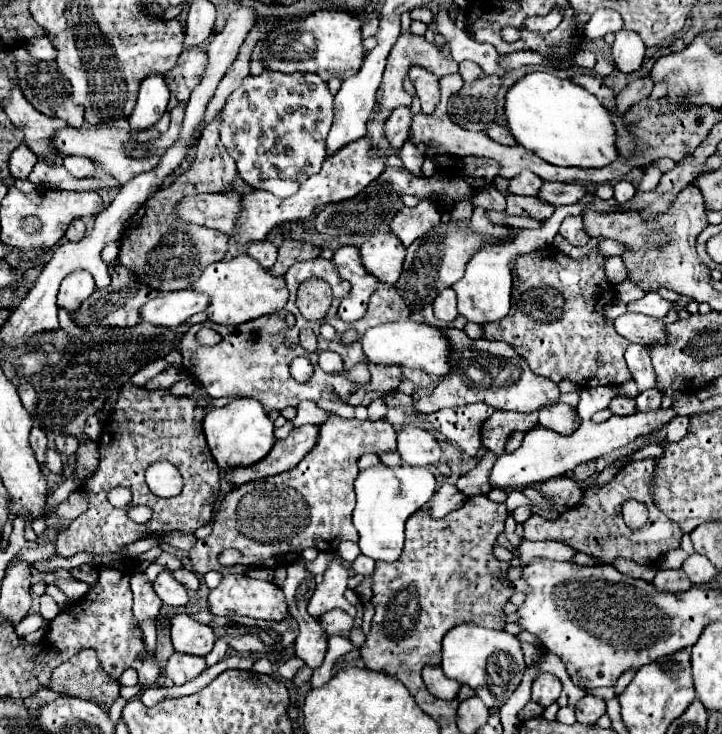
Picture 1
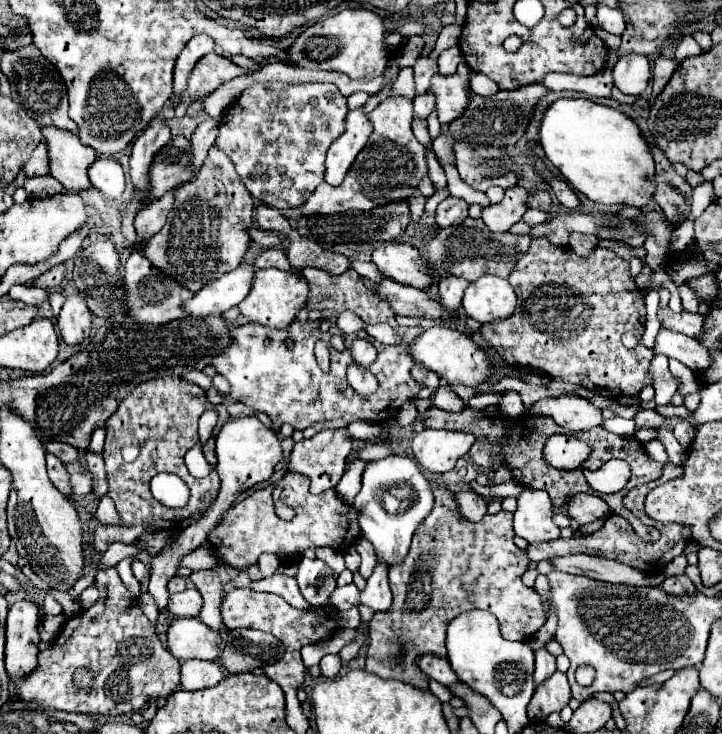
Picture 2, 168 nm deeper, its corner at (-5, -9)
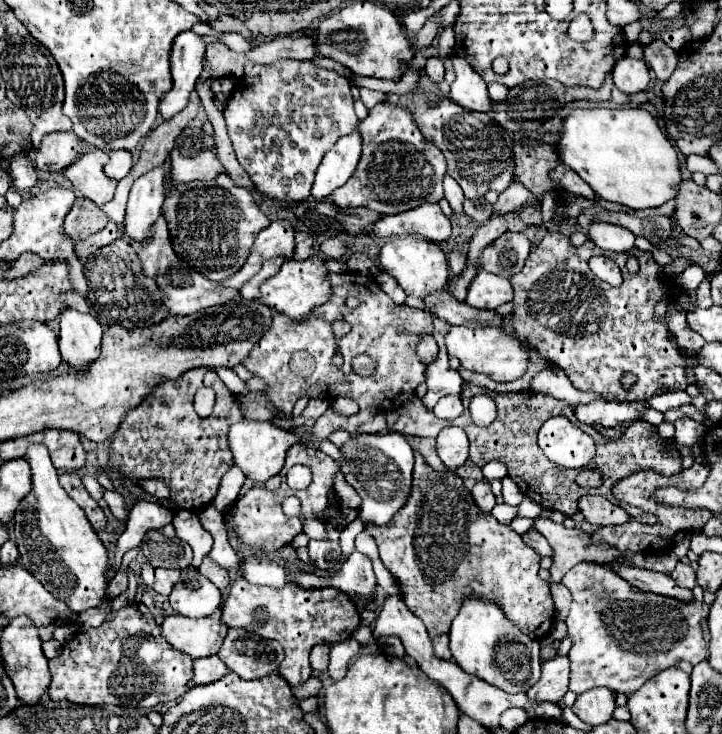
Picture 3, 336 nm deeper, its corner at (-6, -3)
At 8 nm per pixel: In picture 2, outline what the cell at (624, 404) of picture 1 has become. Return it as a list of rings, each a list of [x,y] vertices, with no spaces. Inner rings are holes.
[[[638,410],[636,418],[634,418],[638,428],[642,428],[642,426],[646,426],[646,428],[656,428],[658,426],[660,428],[664,424],[664,420],[666,420],[666,416],[658,414],[656,410]]]

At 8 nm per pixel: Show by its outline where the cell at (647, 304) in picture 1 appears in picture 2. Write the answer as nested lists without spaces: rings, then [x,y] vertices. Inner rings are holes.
[[[662,308],[658,310],[658,318],[662,322],[664,328],[672,328],[676,332],[682,332],[686,336],[700,336],[704,332],[704,314],[696,312],[672,312],[670,308]]]

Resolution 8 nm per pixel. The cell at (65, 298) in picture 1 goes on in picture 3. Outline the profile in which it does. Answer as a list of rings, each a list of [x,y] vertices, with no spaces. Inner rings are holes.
[[[73,308],[61,312],[59,350],[61,358],[73,368],[85,368],[99,356],[103,328],[93,314],[83,314]]]

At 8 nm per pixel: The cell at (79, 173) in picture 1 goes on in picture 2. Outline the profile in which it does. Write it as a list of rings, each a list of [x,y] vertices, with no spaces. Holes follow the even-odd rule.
[[[98,158],[88,170],[94,188],[110,198],[118,198],[124,192],[124,170],[114,158]]]

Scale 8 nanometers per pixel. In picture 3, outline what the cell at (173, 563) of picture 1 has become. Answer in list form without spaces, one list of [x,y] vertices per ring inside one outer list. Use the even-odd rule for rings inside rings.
[[[205,558],[203,564],[197,568],[197,572],[203,574],[205,578],[209,578],[209,580],[211,580],[211,582],[221,590],[221,592],[227,590],[227,586],[229,586],[229,574],[227,574],[225,568],[221,568],[219,564],[215,564],[213,560]]]

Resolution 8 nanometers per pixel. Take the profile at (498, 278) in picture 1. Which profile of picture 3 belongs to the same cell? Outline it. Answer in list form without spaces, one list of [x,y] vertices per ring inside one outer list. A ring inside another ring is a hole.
[[[479,270],[473,278],[469,292],[467,292],[467,304],[481,310],[495,310],[497,306],[513,300],[513,288],[507,278],[493,276],[491,272]]]

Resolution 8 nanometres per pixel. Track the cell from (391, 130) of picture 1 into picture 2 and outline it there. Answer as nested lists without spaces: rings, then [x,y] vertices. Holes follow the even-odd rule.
[[[426,90],[424,94],[418,94],[418,96],[414,98],[414,114],[416,114],[418,118],[428,118],[428,114],[430,114],[432,108],[434,108],[434,104],[436,104],[436,100],[434,100],[432,90]]]

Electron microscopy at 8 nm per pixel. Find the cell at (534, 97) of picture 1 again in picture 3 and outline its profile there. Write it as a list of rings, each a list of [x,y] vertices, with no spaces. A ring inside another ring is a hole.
[[[573,108],[565,118],[559,132],[557,152],[565,166],[575,170],[593,192],[609,202],[617,202],[629,206],[633,210],[639,208],[655,208],[675,198],[677,182],[681,180],[679,172],[679,152],[671,146],[667,136],[659,130],[653,116],[643,108]]]

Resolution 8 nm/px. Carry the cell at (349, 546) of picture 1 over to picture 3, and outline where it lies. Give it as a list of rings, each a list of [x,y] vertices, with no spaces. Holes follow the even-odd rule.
[[[353,552],[343,563],[343,570],[333,578],[325,578],[323,586],[333,586],[345,592],[353,590],[363,596],[373,596],[377,582],[371,568],[371,560],[361,552]]]

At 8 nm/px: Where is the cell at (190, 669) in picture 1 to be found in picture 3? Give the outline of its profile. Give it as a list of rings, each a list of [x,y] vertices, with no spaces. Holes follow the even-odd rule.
[[[219,656],[197,658],[193,662],[193,684],[211,684],[211,682],[223,678],[227,672],[229,672],[229,668],[221,662]]]

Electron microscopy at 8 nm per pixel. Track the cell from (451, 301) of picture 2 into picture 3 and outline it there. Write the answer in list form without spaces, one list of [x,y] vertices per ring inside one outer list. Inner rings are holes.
[[[451,252],[451,256],[449,256],[449,270],[451,270],[449,278],[461,276],[461,272],[465,270],[465,256],[459,254],[459,252]]]

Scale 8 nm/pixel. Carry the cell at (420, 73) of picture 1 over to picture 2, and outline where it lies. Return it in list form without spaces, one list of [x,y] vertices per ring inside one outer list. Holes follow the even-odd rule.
[[[436,74],[432,76],[430,88],[436,92],[436,108],[442,124],[456,120],[468,108],[472,96],[468,78],[460,78],[460,74],[452,74],[452,76]]]

